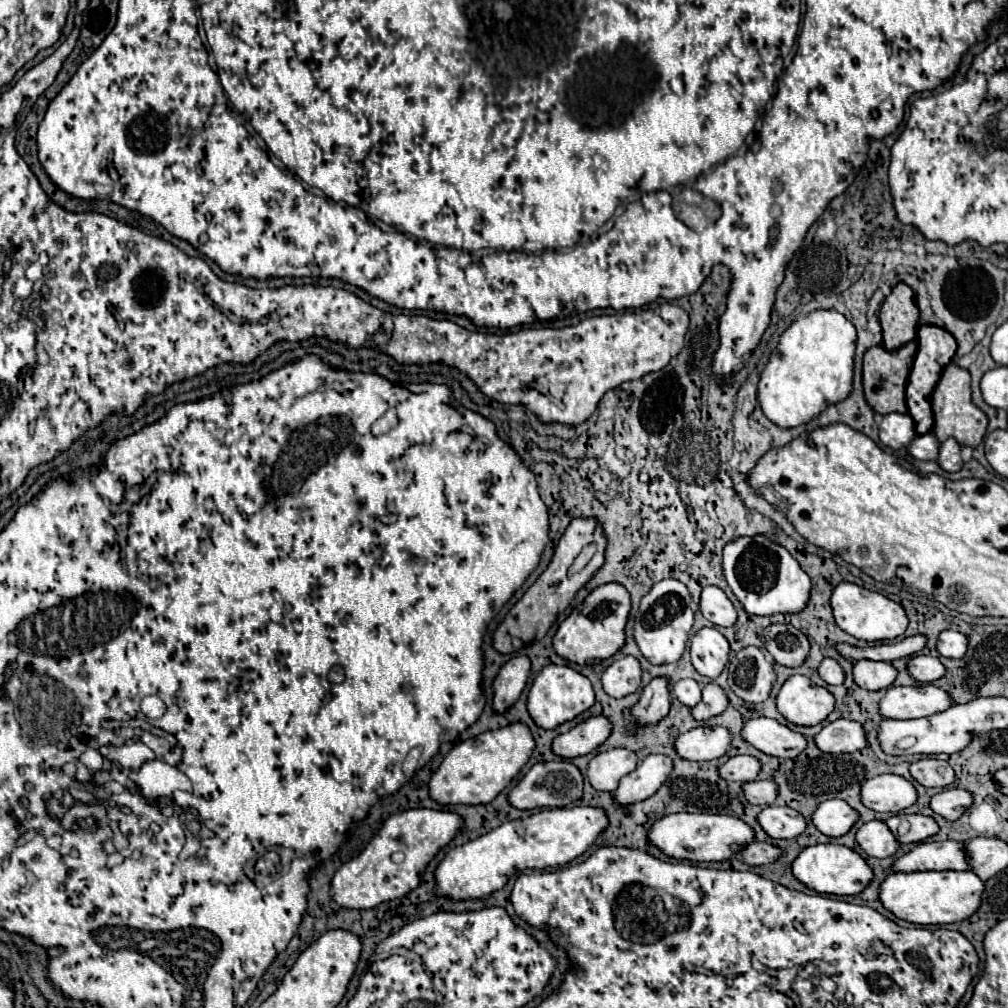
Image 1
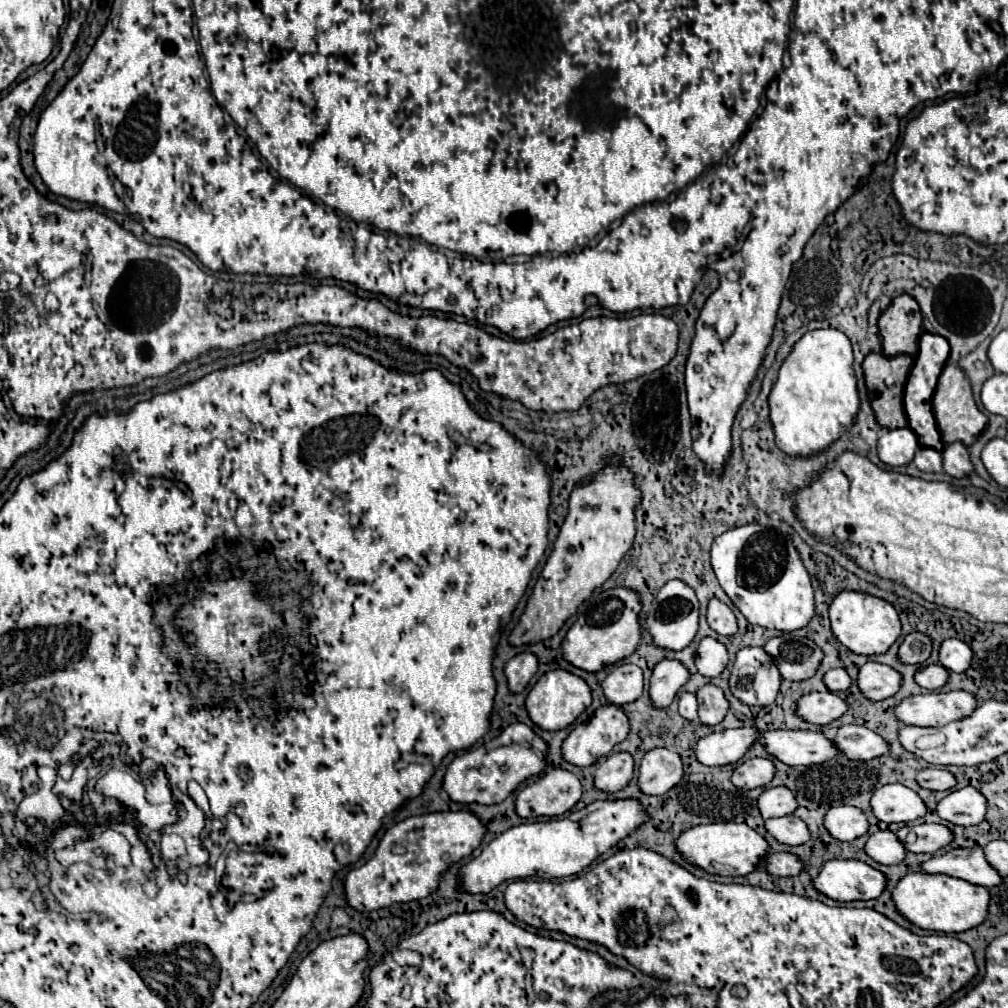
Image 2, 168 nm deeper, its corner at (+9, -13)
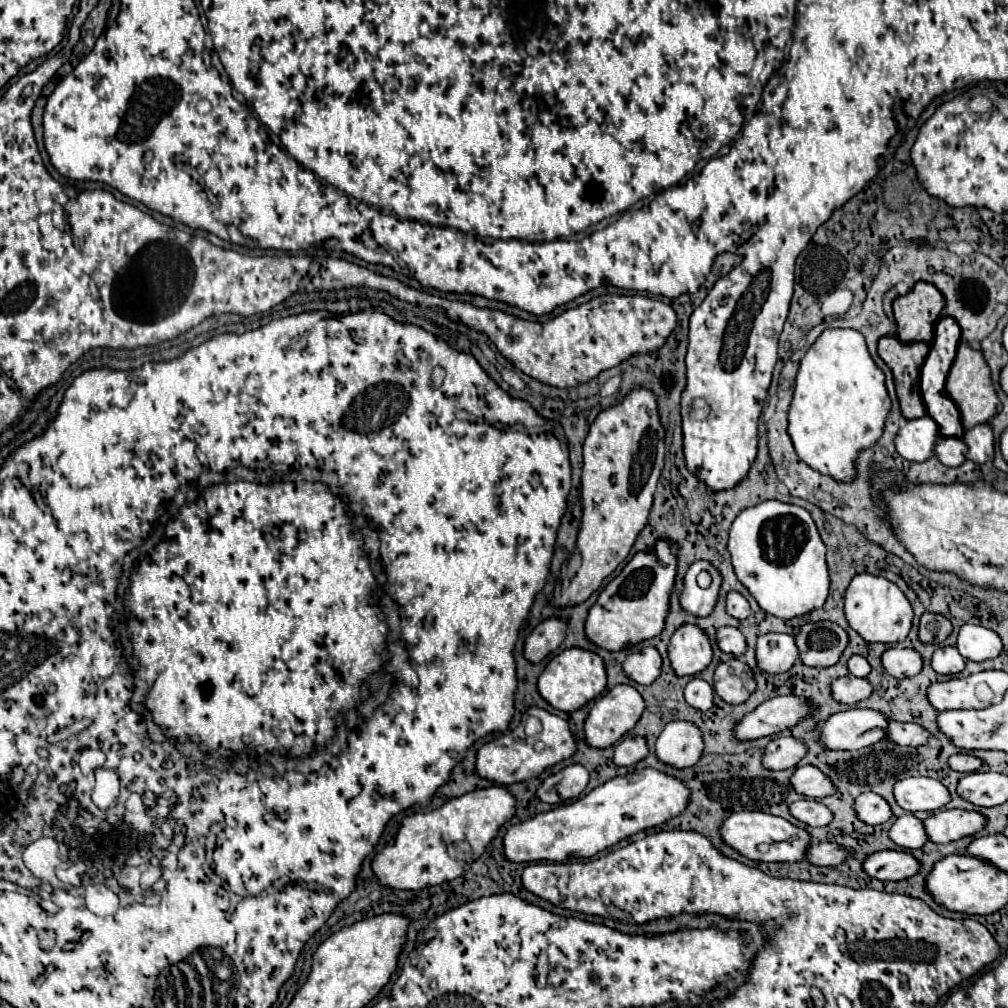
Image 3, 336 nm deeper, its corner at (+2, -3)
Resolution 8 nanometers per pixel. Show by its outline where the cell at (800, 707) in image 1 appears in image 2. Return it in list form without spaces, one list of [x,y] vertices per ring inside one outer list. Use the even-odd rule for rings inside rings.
[[[810,692],[796,700],[796,714],[816,726],[826,726],[846,712],[846,702],[832,692]]]

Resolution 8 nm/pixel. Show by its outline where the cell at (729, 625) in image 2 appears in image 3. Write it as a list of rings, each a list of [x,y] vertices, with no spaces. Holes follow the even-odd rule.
[[[729,592],[727,594],[727,612],[737,620],[745,620],[751,614],[747,598],[741,596],[739,592]]]

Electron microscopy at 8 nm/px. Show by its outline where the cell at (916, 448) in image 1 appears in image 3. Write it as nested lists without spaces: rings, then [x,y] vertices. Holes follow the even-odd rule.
[[[939,438],[935,444],[935,456],[945,466],[961,466],[965,462],[967,446],[961,438]]]

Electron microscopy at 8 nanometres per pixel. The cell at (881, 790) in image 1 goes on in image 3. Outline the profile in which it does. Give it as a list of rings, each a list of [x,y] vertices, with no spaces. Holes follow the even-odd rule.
[[[905,778],[895,784],[895,800],[903,810],[935,812],[949,804],[951,794],[935,778]]]

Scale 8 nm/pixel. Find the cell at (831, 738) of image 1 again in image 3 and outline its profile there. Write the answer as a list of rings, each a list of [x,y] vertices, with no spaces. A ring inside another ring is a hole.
[[[891,722],[887,728],[887,738],[899,746],[921,746],[921,744],[929,744],[931,734],[919,724]]]

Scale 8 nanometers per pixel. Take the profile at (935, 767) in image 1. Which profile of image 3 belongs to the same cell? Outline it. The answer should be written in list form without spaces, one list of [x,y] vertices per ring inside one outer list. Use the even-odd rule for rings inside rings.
[[[955,754],[949,758],[949,766],[959,772],[977,772],[983,766],[983,760],[971,754]]]

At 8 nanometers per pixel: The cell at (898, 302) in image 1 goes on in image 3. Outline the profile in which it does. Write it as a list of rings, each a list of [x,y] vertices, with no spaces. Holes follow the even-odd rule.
[[[917,282],[911,292],[893,302],[897,338],[901,342],[931,342],[933,328],[945,308],[943,294],[929,282]]]

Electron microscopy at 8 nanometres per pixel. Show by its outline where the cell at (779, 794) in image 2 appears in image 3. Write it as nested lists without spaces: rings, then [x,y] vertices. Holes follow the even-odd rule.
[[[799,766],[791,778],[793,788],[811,798],[825,798],[835,792],[835,786],[827,774],[823,774],[817,766]]]

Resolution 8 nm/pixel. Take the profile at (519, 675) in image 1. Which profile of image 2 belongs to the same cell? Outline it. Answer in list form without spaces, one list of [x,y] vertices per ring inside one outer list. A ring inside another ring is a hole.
[[[518,654],[514,656],[506,666],[504,666],[504,674],[508,680],[508,690],[510,694],[520,694],[526,684],[530,682],[530,678],[534,676],[538,668],[538,660],[532,654]]]

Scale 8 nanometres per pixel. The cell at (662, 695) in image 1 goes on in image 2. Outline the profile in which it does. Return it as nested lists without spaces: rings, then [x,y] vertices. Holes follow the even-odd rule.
[[[662,660],[660,664],[656,664],[654,674],[650,678],[650,700],[652,706],[664,710],[672,704],[676,692],[680,690],[680,686],[688,680],[688,670],[676,662],[676,660]]]

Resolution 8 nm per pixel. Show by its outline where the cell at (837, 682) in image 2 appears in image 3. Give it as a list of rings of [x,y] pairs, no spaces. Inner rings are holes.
[[[851,656],[849,662],[847,662],[847,666],[849,666],[849,672],[853,676],[859,676],[859,678],[865,678],[871,672],[871,664],[863,656]]]

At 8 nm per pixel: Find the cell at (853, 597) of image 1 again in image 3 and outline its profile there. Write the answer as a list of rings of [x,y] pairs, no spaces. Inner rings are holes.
[[[857,574],[847,592],[845,592],[845,616],[847,622],[853,630],[857,630],[867,642],[885,642],[885,644],[895,644],[903,642],[913,626],[913,608],[907,600],[907,596],[889,582],[883,576],[873,576],[873,574]]]

